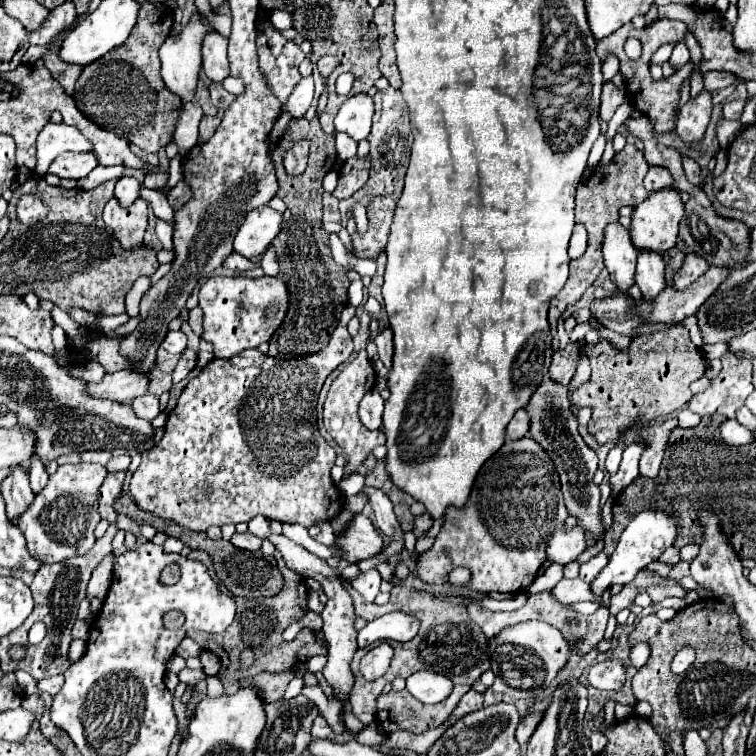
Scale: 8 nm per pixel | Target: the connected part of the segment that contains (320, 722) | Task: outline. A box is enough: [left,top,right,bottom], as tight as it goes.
[312,716,332,740]

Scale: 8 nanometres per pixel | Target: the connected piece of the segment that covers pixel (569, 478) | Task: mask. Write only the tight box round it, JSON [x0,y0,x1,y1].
[526,378,602,540]

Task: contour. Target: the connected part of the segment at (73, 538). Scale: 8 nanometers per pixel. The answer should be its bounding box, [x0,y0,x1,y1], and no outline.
[20,464,106,564]

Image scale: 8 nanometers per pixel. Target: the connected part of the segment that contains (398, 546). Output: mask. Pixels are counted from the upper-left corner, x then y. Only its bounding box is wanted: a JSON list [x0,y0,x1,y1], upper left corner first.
[362,488,404,554]

